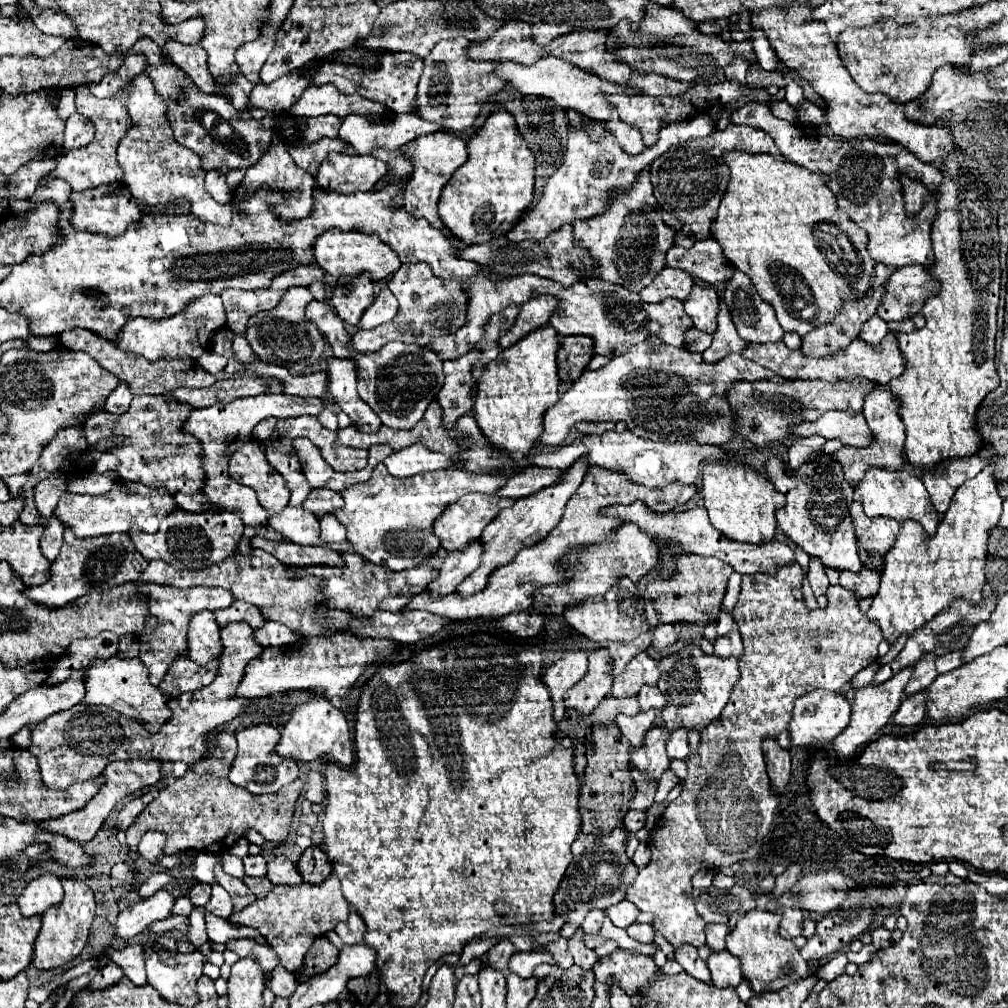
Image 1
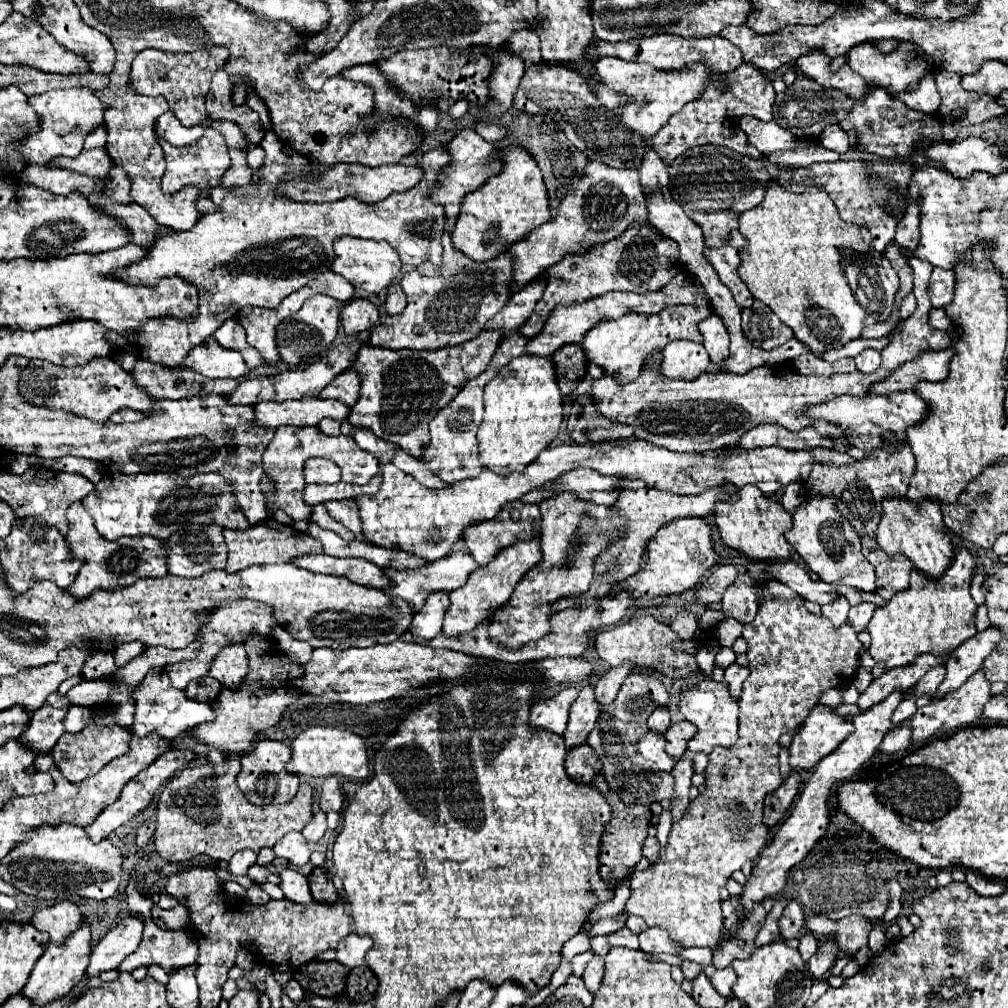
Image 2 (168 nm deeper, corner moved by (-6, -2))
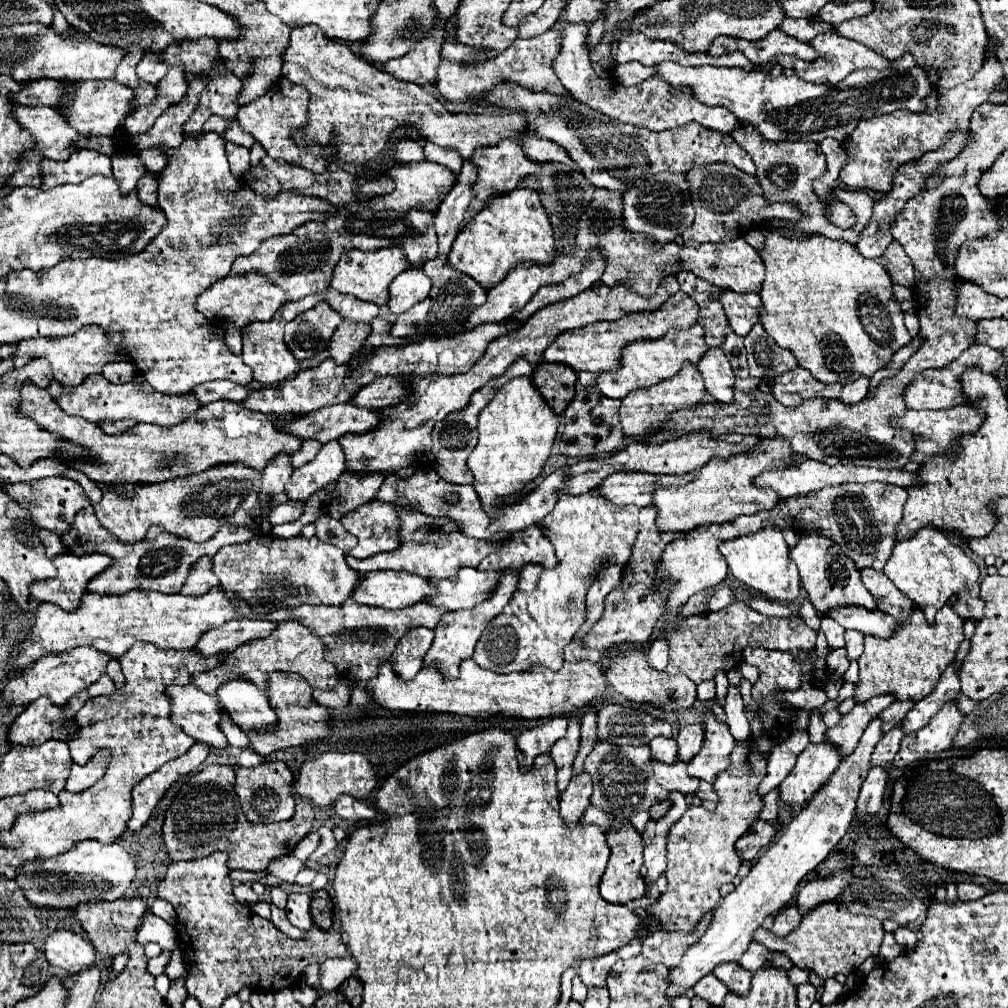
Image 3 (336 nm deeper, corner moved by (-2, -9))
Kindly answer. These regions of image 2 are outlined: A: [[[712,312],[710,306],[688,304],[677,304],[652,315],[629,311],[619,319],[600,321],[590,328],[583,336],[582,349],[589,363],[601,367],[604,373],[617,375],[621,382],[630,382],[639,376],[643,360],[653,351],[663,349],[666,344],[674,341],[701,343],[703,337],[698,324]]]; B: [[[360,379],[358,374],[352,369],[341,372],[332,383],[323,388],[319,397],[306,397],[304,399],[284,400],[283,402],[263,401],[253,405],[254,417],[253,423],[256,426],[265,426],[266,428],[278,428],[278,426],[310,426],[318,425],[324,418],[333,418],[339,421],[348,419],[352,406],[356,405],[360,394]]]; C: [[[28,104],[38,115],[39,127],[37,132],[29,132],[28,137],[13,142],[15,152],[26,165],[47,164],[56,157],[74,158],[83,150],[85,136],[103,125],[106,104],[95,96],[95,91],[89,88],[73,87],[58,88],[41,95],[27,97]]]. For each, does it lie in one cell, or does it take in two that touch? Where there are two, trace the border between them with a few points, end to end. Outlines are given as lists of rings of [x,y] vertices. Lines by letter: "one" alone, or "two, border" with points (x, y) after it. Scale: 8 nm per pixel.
A: one
B: two, border (318, 397), (335, 398), (350, 409)
C: one

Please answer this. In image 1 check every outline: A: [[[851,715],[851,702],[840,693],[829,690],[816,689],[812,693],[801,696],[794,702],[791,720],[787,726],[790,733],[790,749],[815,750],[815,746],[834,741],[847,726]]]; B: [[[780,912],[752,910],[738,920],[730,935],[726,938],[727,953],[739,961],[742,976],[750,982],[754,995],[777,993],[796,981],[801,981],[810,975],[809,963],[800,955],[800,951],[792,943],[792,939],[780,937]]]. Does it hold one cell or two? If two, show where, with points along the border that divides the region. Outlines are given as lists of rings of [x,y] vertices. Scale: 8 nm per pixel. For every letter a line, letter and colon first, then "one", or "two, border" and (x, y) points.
A: one
B: one

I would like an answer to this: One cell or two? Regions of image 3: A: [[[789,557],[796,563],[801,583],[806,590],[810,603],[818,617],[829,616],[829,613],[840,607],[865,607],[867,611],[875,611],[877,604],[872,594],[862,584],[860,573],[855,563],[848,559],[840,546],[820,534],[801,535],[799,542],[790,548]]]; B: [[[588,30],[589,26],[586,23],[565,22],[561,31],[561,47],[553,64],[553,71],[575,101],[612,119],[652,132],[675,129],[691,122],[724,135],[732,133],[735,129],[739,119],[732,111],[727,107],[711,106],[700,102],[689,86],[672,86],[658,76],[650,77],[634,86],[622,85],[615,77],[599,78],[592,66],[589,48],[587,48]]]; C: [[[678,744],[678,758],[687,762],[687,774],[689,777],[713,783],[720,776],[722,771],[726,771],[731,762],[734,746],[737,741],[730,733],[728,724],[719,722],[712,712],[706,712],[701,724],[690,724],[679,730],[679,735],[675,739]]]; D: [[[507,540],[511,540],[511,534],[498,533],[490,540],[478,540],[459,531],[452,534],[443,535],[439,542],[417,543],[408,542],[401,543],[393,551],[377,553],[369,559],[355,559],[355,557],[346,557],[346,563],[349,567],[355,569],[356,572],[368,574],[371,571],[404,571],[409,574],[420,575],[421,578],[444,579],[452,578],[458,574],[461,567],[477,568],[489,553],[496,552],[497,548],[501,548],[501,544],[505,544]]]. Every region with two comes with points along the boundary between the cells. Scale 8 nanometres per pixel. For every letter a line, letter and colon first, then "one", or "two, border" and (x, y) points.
A: one
B: one
C: two, border (702, 722), (704, 730), (702, 744), (697, 753), (687, 762)
D: one

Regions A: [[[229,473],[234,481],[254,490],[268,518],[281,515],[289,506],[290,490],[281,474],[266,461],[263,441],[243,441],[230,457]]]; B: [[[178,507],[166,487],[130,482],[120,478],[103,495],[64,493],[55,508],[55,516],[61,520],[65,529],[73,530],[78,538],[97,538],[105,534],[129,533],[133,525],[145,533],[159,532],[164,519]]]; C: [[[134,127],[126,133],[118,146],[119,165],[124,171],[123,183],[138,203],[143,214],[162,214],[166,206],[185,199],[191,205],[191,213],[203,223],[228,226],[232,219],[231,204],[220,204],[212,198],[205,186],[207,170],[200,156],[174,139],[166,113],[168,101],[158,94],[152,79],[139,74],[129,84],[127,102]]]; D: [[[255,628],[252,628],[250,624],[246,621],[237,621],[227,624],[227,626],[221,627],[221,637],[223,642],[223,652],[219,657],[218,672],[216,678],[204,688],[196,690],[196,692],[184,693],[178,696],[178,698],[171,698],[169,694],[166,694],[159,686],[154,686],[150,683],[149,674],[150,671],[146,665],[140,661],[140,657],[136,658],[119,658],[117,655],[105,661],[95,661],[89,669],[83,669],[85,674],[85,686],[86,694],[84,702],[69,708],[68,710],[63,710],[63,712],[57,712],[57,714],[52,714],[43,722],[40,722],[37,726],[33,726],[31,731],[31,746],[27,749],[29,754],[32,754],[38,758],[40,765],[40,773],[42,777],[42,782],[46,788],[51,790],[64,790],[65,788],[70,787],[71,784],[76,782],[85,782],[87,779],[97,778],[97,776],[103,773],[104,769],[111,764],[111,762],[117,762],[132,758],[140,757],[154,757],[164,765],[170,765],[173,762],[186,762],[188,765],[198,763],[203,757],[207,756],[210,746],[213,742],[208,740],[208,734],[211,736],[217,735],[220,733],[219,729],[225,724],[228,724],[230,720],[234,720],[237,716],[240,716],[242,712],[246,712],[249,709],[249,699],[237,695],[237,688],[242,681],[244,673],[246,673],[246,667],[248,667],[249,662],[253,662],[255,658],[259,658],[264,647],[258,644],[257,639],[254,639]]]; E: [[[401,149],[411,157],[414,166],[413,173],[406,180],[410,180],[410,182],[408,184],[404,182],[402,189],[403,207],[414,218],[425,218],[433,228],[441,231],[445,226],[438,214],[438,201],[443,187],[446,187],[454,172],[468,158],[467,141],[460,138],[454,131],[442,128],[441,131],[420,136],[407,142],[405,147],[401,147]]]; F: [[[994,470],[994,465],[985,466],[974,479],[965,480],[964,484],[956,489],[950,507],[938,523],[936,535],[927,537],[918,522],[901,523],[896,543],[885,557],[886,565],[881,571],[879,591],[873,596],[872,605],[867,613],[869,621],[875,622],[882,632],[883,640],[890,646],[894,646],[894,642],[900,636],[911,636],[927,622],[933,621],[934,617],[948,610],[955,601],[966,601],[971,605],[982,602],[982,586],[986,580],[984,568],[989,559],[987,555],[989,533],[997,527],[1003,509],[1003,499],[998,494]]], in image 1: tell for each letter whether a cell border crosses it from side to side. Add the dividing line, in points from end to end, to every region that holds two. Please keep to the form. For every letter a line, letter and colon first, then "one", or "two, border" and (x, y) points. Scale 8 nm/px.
A: one
B: one
C: one
D: two, border (171, 698), (168, 707), (172, 716), (156, 732), (110, 707), (83, 702)
E: one
F: one

